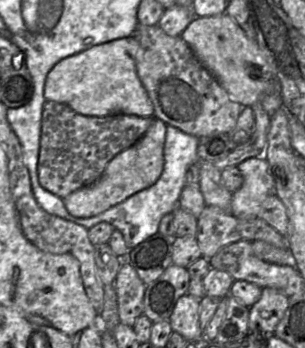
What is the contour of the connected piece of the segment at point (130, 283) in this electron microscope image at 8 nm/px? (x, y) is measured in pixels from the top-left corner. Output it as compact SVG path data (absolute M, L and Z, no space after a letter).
M125 263L119 269L114 286L117 294L119 320L121 323L133 327L137 318L143 314L146 285L138 276L134 267L130 263Z

